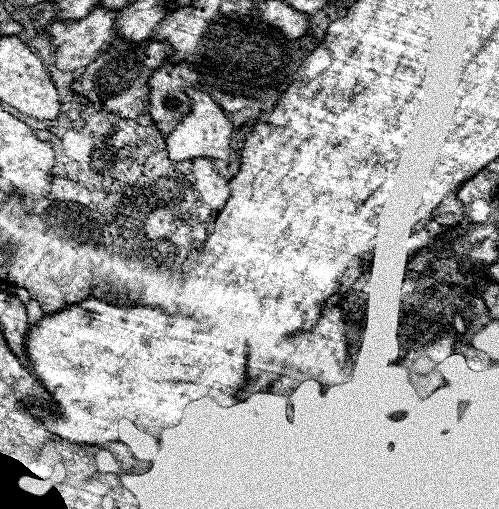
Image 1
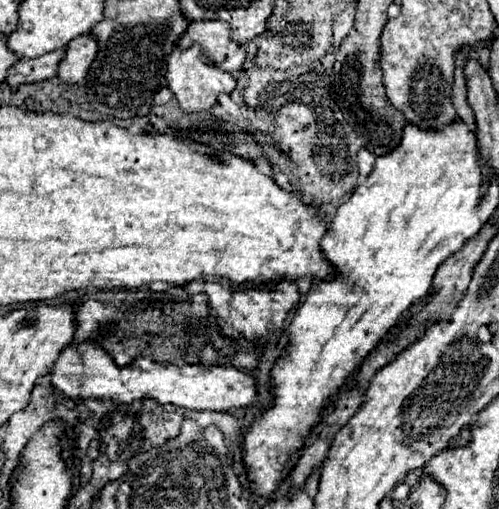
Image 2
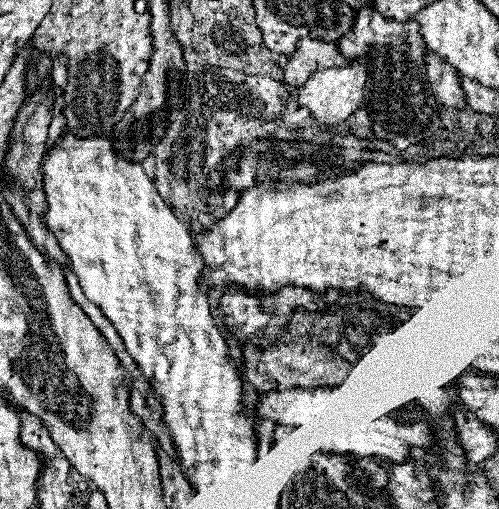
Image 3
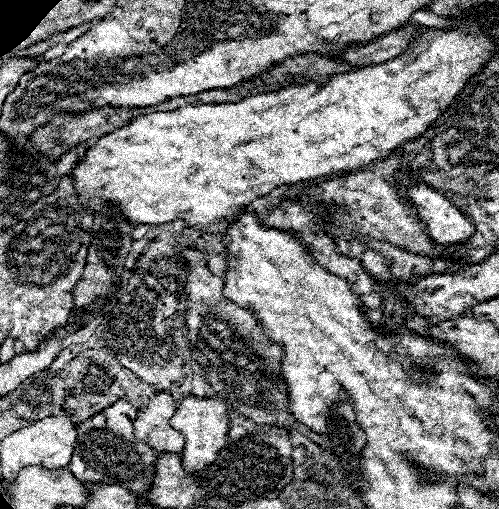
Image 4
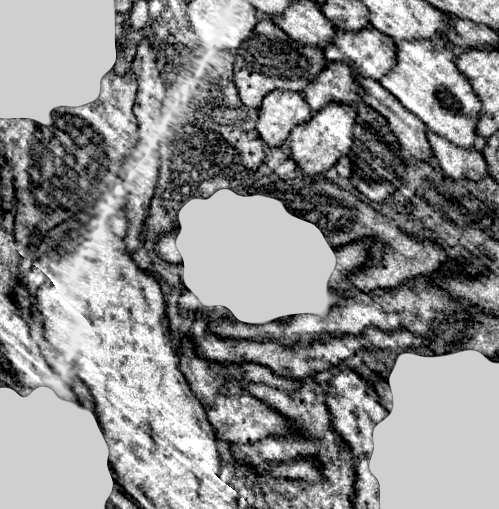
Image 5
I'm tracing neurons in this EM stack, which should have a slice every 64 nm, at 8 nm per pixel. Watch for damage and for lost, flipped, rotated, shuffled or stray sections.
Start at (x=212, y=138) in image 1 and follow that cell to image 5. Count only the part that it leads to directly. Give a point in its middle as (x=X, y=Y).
(x=316, y=147)

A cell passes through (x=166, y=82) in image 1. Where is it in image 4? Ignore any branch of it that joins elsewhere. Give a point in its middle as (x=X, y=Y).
(x=153, y=426)

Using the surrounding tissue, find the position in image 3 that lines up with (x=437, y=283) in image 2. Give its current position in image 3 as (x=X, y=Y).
(x=77, y=284)

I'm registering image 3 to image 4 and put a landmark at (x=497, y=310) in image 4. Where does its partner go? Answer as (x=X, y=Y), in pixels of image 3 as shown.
(x=478, y=429)

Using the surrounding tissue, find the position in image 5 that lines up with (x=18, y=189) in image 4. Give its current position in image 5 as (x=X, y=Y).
(x=4, y=172)

